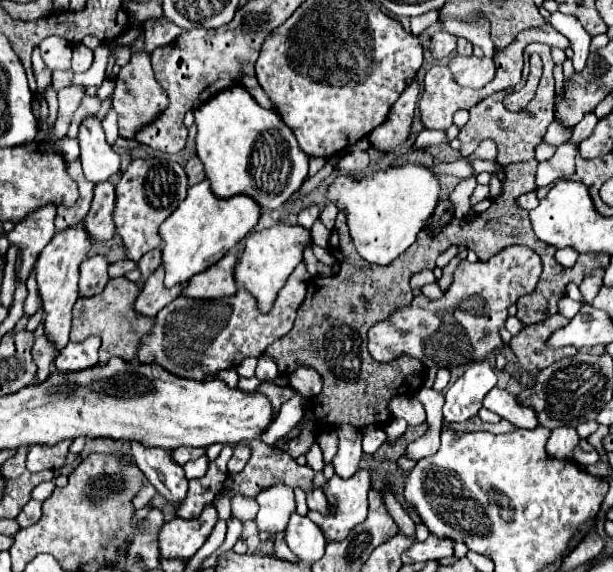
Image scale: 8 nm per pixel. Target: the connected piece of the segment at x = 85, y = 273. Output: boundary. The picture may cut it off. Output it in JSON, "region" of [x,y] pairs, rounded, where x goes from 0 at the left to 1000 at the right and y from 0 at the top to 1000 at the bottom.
{"region":[[[153,446],[131,463],[131,519],[150,519],[170,509],[179,488],[176,463],[170,446]]]}

